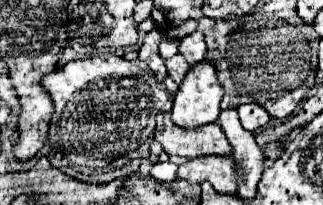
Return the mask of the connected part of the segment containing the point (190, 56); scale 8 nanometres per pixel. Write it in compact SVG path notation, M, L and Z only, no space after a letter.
M191 33L185 39L179 41L179 53L189 61L189 65L197 65L205 59L207 53L207 45L203 39L203 33Z

